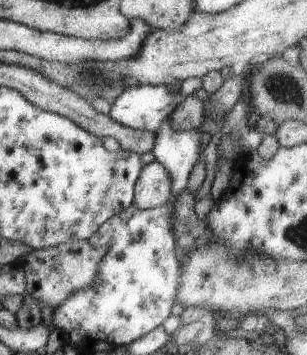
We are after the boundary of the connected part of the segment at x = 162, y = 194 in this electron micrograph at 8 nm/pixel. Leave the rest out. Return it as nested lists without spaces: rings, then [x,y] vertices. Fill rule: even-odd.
[[[159,160],[143,166],[134,190],[134,205],[140,209],[163,206],[171,198],[171,176]]]

